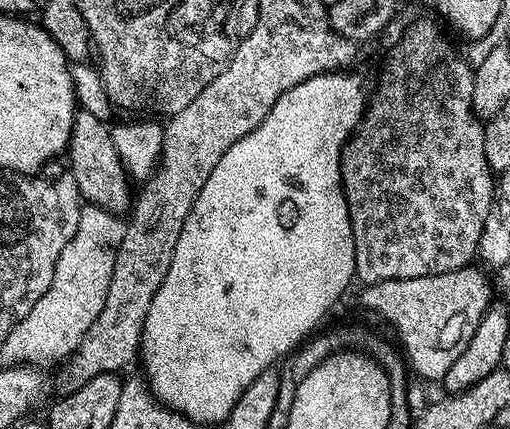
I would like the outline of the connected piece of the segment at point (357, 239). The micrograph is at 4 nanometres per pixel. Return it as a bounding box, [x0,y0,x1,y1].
[340,19,494,286]

